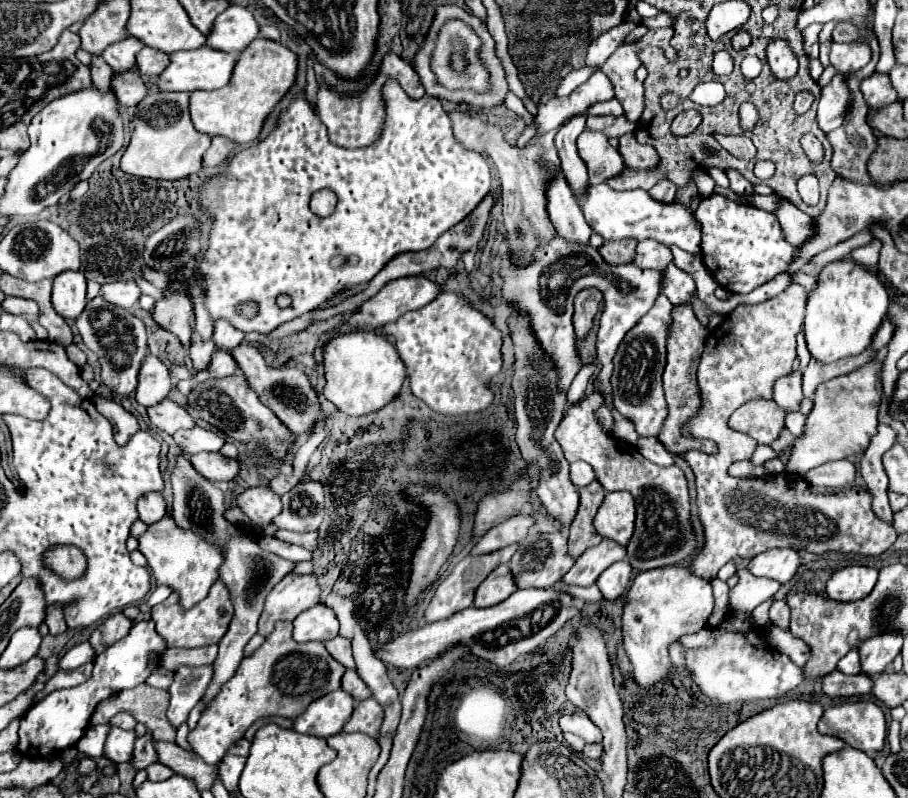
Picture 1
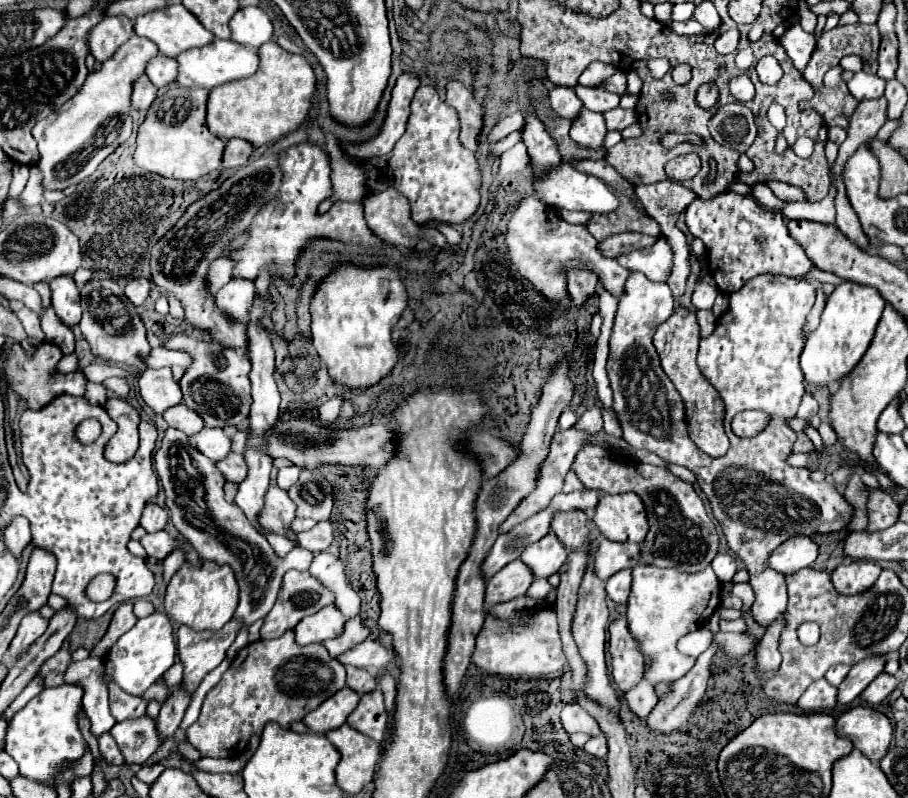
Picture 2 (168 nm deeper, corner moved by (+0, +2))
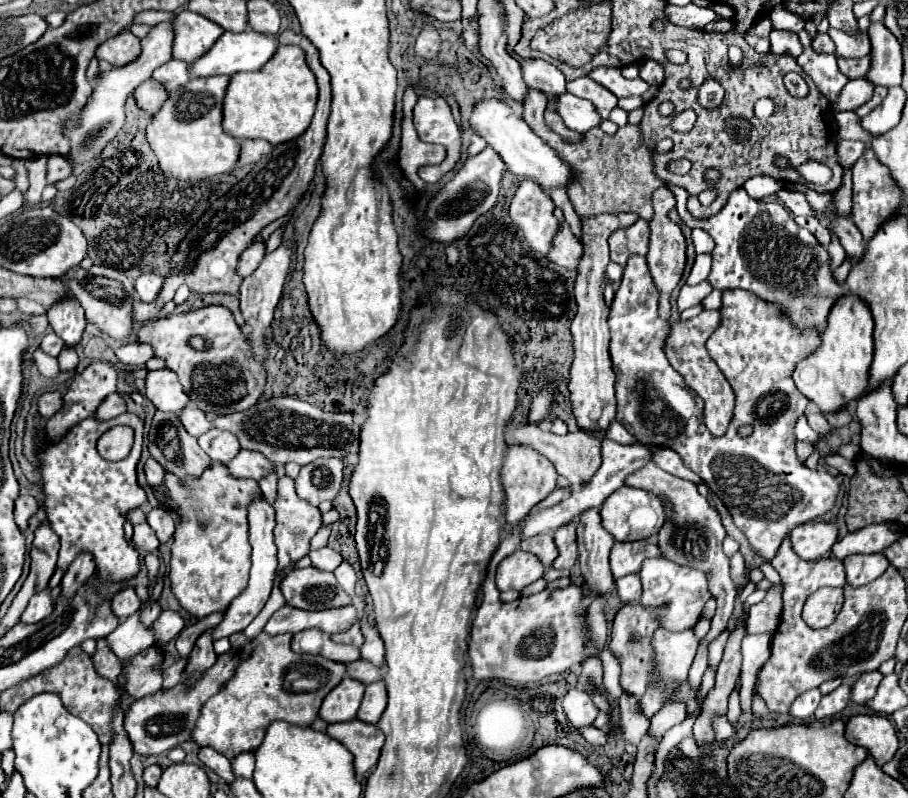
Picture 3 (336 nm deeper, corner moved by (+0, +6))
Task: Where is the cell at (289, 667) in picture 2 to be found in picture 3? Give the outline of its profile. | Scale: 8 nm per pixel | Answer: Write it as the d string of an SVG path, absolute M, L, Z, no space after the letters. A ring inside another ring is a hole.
M260 632L240 652L242 664L226 688L212 696L198 718L192 738L198 746L210 746L226 758L236 758L242 752L254 752L272 720L310 726L318 718L324 696L346 676L346 664L330 662L322 656L294 654L290 650L290 634L270 636Z

